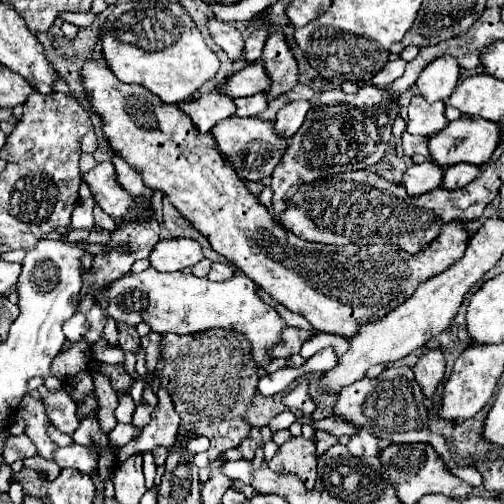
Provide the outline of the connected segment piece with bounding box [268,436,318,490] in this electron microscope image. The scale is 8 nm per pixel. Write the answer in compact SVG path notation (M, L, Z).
M304 436L290 438L288 442L284 442L278 448L278 452L268 462L268 466L278 474L294 472L296 476L302 478L306 488L312 490L314 482L316 482L316 466L318 466L316 444Z

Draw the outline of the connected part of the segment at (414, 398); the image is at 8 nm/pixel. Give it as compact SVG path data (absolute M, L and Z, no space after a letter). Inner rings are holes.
M390 366L386 368L378 378L362 378L346 388L340 390L338 402L334 406L334 418L344 420L348 424L354 424L358 428L366 428L378 438L378 444L384 448L388 444L396 442L428 442L432 444L444 462L448 464L449 471L455 476L468 482L473 487L483 484L483 478L479 471L472 466L461 467L452 461L450 448L446 446L446 440L440 434L434 434L428 430L428 408L424 408L424 396L422 390L414 378L412 368L408 366Z

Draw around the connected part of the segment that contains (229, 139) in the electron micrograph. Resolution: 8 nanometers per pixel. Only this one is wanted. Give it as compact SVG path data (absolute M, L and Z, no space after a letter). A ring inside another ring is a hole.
M230 116L230 118L220 120L210 130L210 134L214 136L222 156L226 156L226 160L230 160L230 166L238 172L238 176L244 182L260 182L260 180L272 176L284 150L288 148L288 142L274 132L274 124L268 120L260 120L260 118Z

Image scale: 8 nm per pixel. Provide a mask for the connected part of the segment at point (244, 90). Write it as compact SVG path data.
M260 60L238 70L236 74L232 74L226 84L216 86L220 88L220 92L232 96L232 98L240 98L240 96L254 96L258 92L266 92L266 88L270 88L270 78L266 76L266 68L262 68Z

